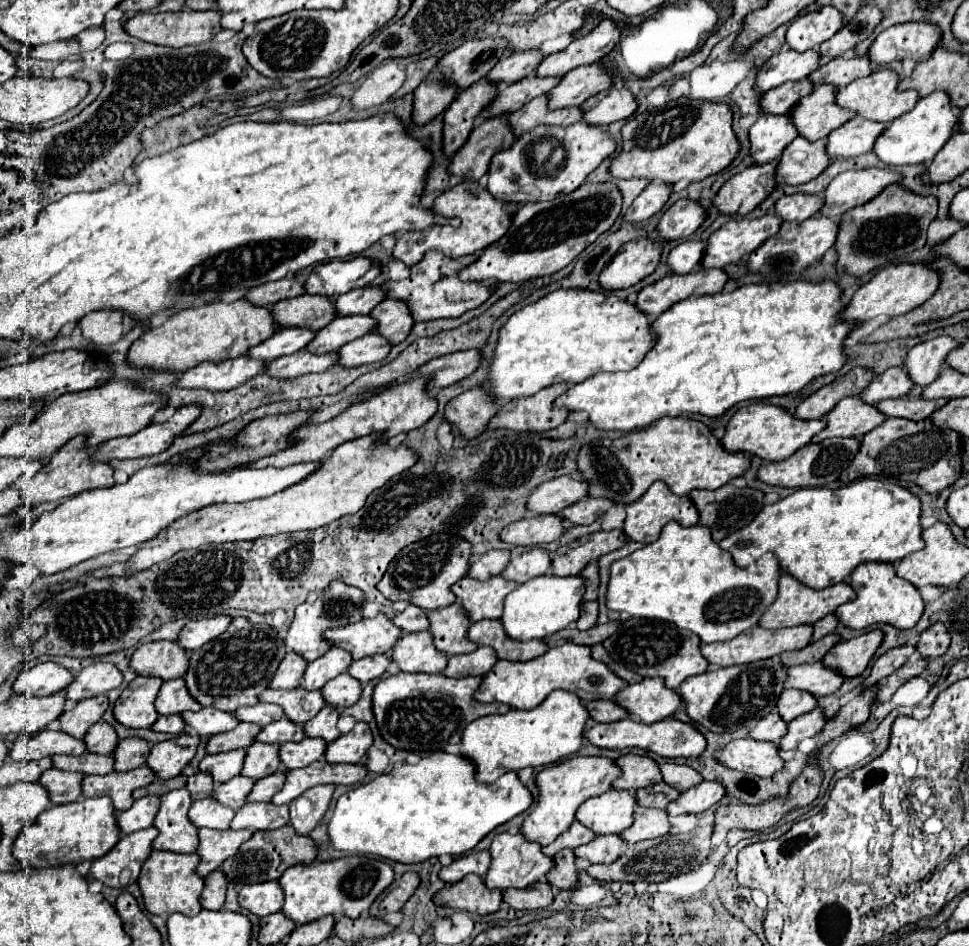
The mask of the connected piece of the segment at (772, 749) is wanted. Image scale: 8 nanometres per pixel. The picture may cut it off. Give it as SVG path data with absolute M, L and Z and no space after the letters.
M752 738L728 742L724 748L716 752L716 760L732 770L756 776L772 776L784 764L778 756L776 744L758 742Z

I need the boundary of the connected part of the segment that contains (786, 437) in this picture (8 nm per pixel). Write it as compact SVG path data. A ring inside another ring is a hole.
M752 402L744 408L740 408L728 422L724 436L720 438L720 444L728 452L744 452L748 456L758 456L768 462L778 462L788 456L792 456L798 448L808 444L812 436L824 430L824 420L796 420L794 416L786 414L786 410L762 402Z

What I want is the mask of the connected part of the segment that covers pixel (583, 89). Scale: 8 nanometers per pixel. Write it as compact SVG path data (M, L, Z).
M602 60L580 66L570 70L566 76L562 76L560 84L550 90L548 106L556 108L570 108L580 106L590 96L596 96L598 92L604 92L612 88L614 76L604 68Z

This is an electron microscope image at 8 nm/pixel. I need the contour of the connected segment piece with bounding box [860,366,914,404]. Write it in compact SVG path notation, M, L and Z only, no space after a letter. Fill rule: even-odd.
M900 366L888 368L886 372L872 378L870 386L866 386L866 390L862 392L860 398L866 404L876 404L886 398L902 398L908 394L908 390L912 386L914 386L912 380L908 378L908 374Z

